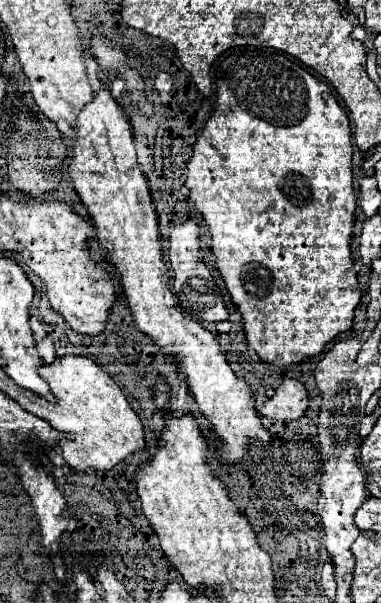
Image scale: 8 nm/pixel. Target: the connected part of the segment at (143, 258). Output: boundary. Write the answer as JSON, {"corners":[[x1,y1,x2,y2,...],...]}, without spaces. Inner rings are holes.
{"corners":[[101,87,95,93,95,99,85,105,85,113,79,115,75,133,75,155,69,163,69,173,75,183,75,191,85,203,95,225,97,239,91,241,91,245,101,249,105,261,109,261,119,273,127,305,139,331,145,333,159,351,177,365,179,371,185,373,185,381,199,405,199,411,209,421,215,437,223,441,219,463,225,467,231,463,243,463,249,443,257,441,265,447,271,443,271,433,261,425,251,387,243,379,235,377,215,335,175,309,149,185,137,163,131,125,123,117,109,89]]}

